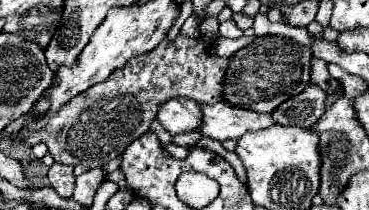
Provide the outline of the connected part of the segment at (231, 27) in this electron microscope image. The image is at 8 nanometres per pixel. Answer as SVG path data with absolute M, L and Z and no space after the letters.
M229 19L229 21L223 21L223 23L219 25L219 35L221 35L221 37L229 37L229 39L237 39L237 37L243 35L243 31L235 25L233 19Z

